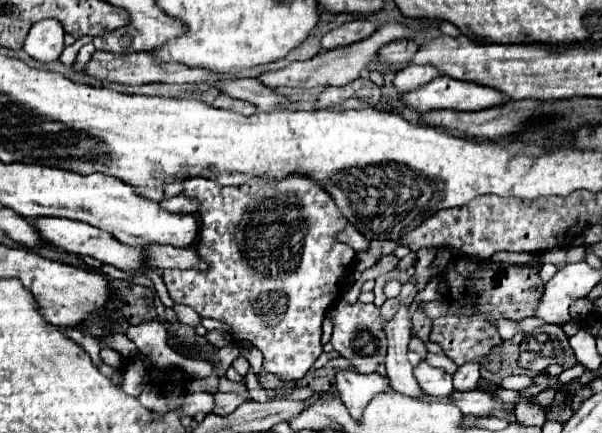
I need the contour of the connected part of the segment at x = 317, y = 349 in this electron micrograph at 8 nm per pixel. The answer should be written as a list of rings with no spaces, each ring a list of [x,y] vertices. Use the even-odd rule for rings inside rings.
[[[290,175],[282,181],[268,181],[268,179],[252,179],[252,183],[246,183],[244,187],[238,189],[228,189],[228,187],[220,187],[216,181],[212,179],[186,179],[182,183],[184,195],[188,197],[196,197],[200,199],[200,243],[198,243],[198,253],[204,261],[208,261],[208,269],[206,271],[198,271],[198,269],[188,269],[188,271],[176,271],[176,269],[168,269],[162,271],[164,283],[168,287],[170,297],[174,299],[174,303],[182,303],[192,307],[198,315],[202,317],[214,317],[218,321],[224,321],[226,325],[230,325],[230,333],[234,341],[250,341],[254,347],[258,347],[264,355],[264,371],[270,375],[276,375],[280,381],[296,381],[302,379],[308,369],[314,365],[314,361],[320,357],[322,353],[322,321],[324,315],[328,311],[328,307],[332,307],[332,303],[340,297],[340,287],[338,287],[338,279],[352,267],[350,263],[354,261],[354,251],[336,241],[336,233],[348,225],[348,221],[344,219],[344,215],[340,215],[340,211],[336,211],[336,205],[332,203],[330,195],[326,195],[324,191],[320,191],[320,185],[314,183],[308,177],[300,177],[300,175]]]

